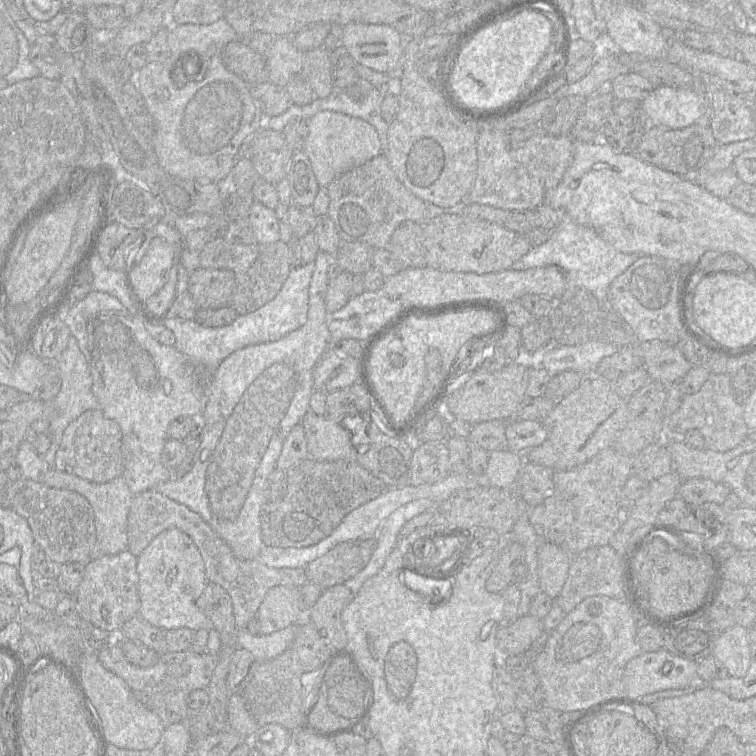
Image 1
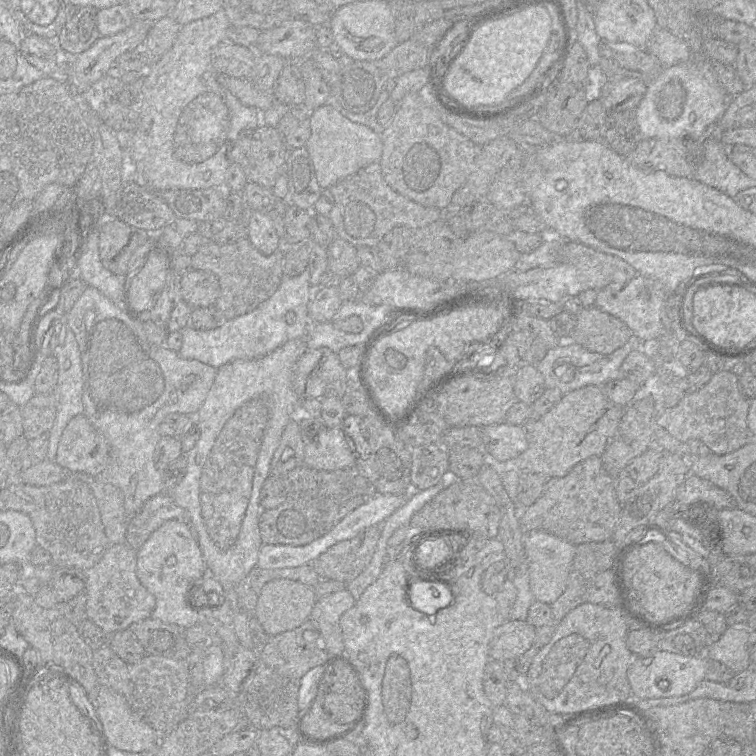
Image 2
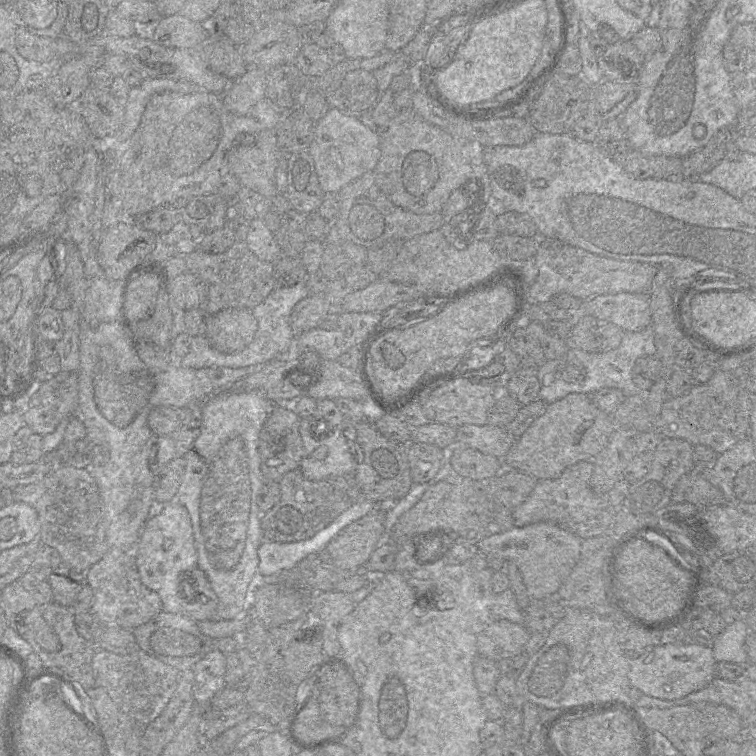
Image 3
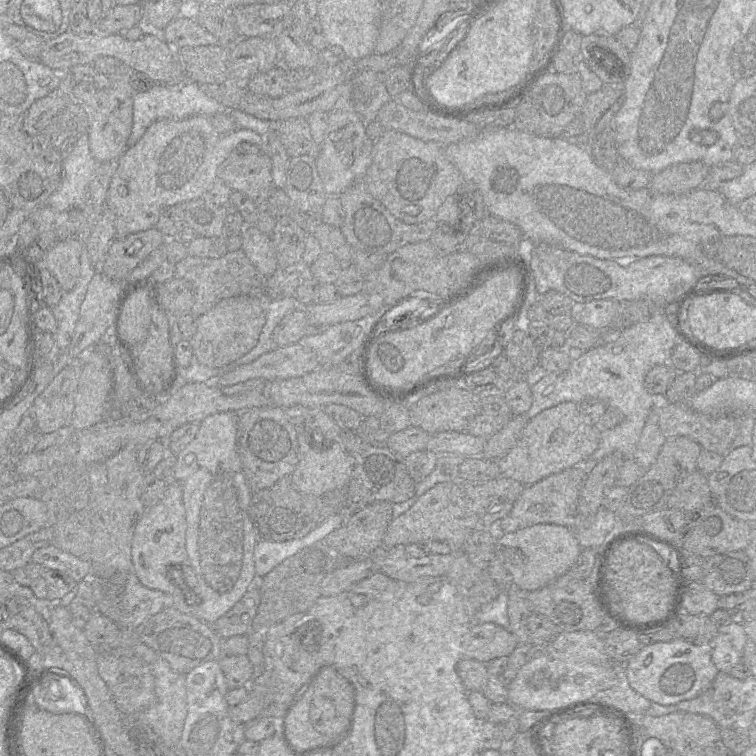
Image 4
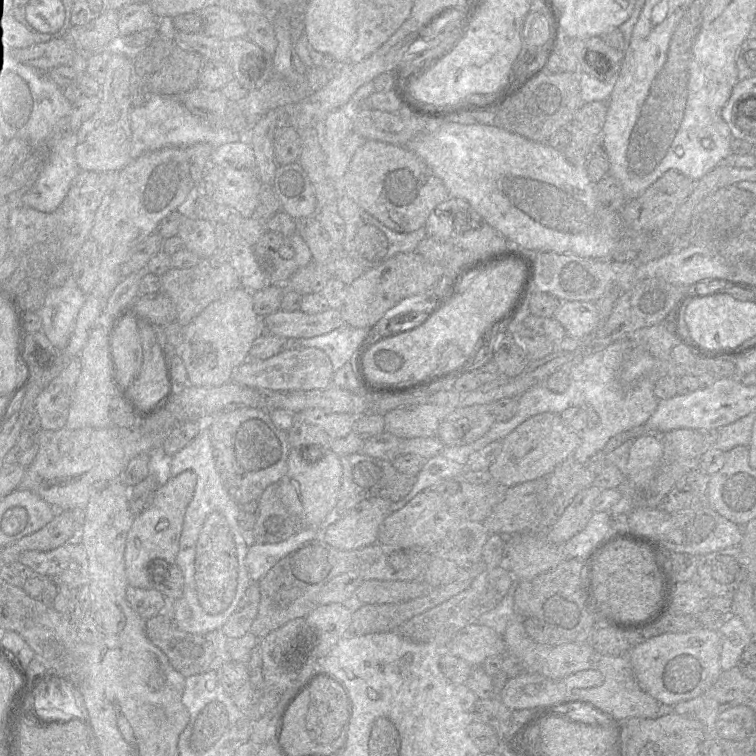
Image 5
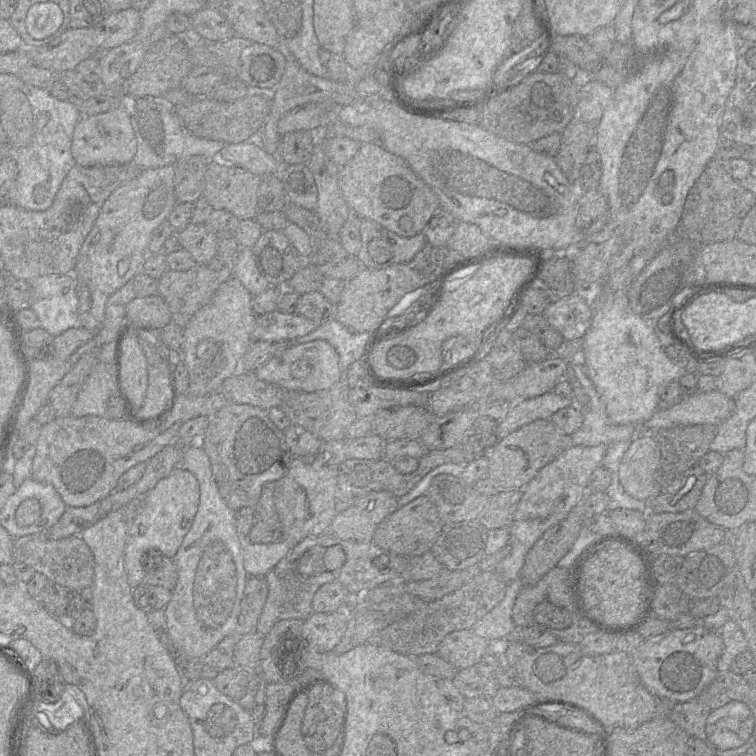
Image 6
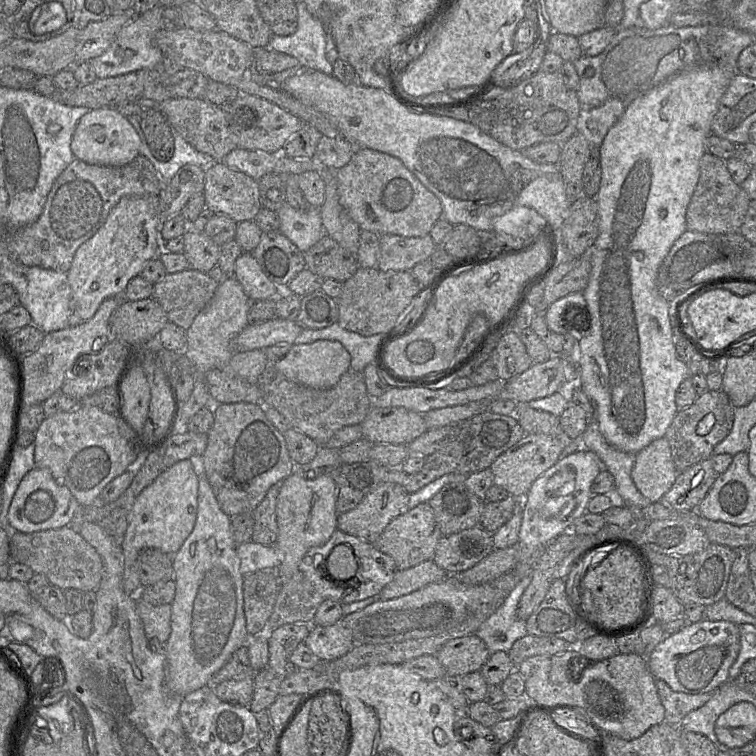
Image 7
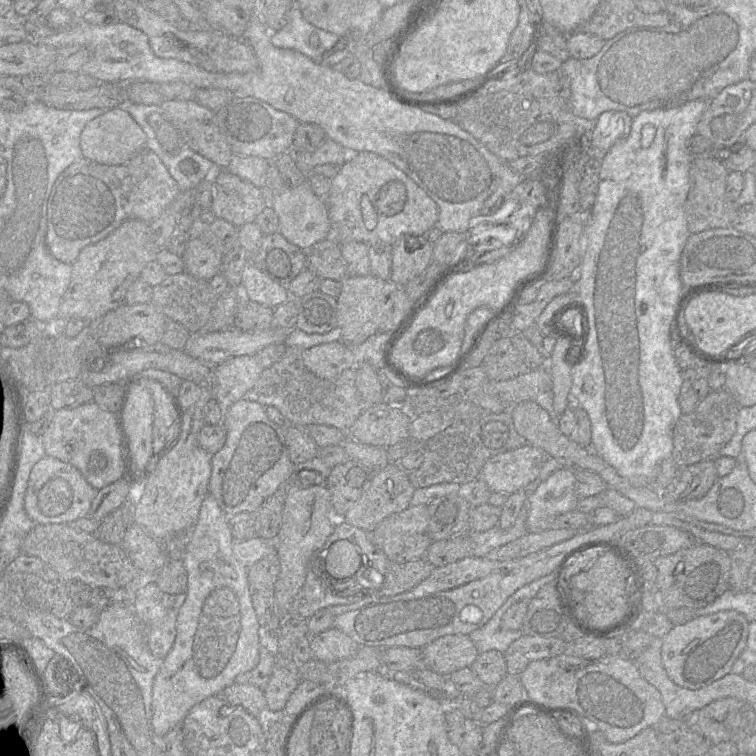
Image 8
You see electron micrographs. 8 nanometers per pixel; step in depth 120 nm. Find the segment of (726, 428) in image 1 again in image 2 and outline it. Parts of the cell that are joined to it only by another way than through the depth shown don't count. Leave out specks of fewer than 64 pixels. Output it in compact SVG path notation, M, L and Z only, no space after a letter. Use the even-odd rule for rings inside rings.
M729 369L713 373L700 389L688 393L676 406L664 409L657 419L657 426L682 443L698 439L716 455L731 453L755 441L747 423L751 400L743 395L738 378Z

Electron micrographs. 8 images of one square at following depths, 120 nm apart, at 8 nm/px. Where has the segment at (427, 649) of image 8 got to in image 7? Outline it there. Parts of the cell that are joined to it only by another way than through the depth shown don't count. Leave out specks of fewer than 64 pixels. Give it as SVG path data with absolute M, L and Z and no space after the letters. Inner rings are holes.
M476 634L452 638L435 654L446 669L446 675L463 676L479 671L491 652Z

